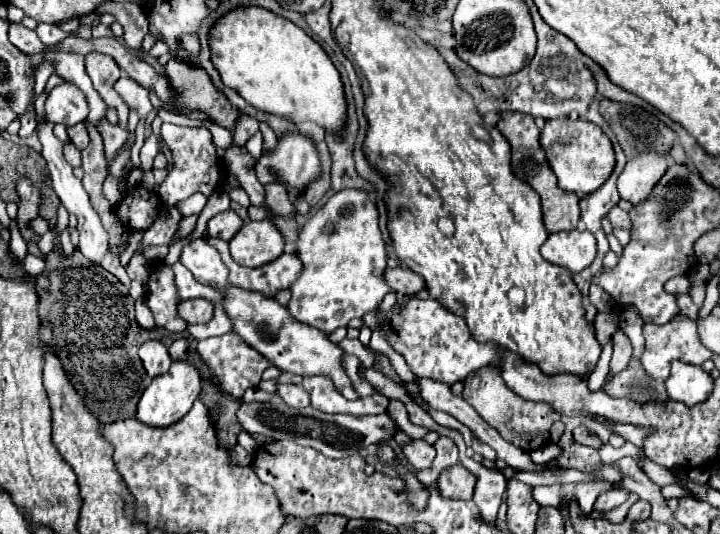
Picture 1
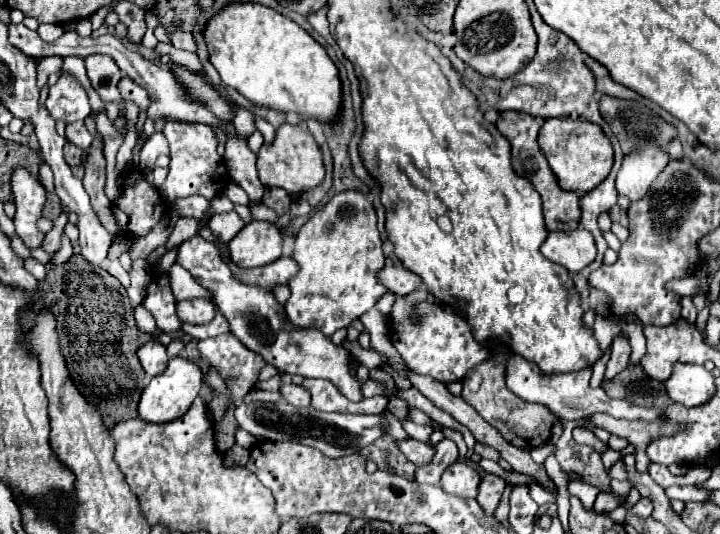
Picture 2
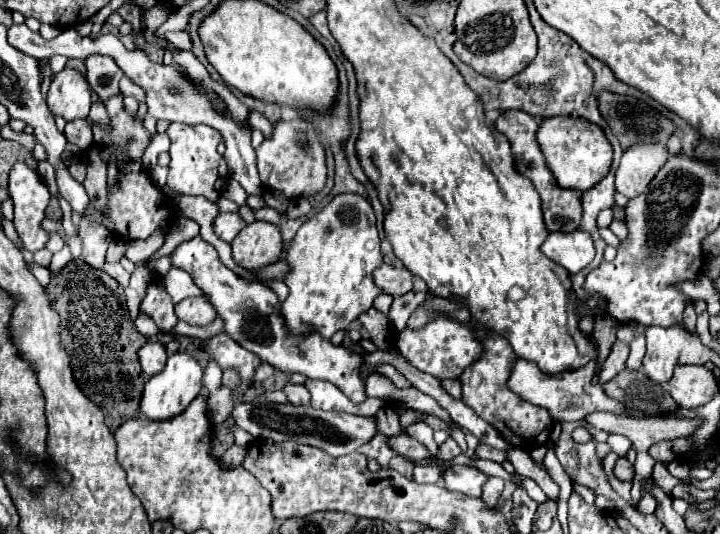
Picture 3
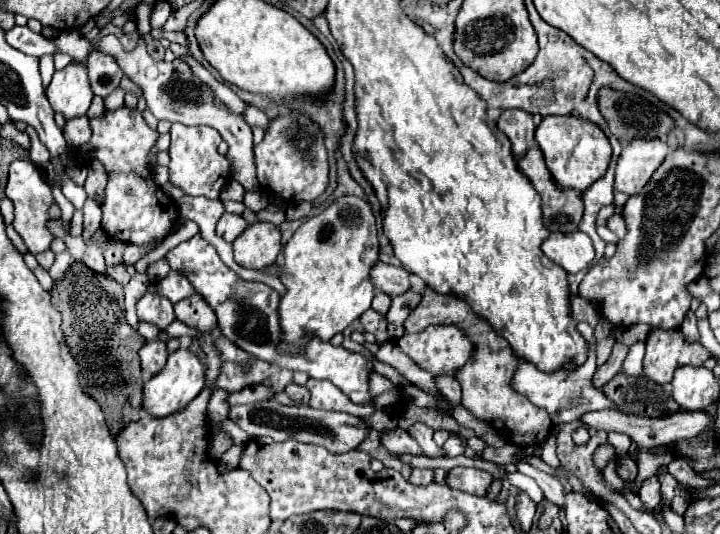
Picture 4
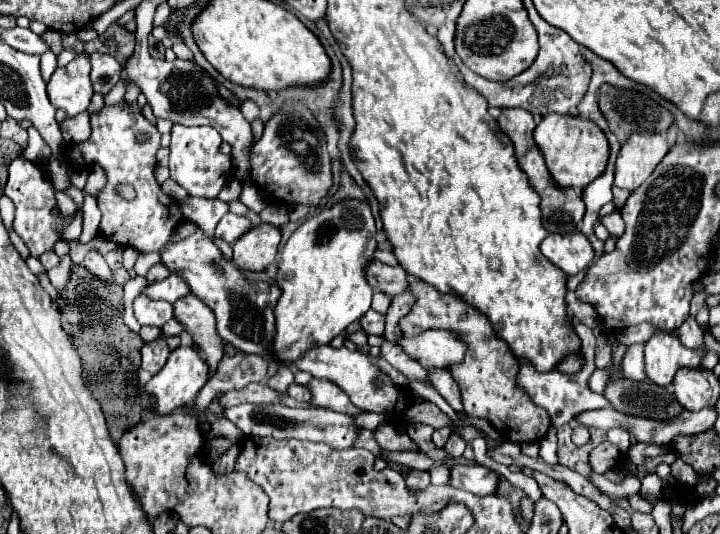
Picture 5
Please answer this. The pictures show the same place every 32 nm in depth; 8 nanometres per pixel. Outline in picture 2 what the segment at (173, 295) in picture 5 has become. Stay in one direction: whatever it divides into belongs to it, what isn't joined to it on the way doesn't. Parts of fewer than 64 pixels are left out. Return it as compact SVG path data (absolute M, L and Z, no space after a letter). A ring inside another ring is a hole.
M174 264L168 272L168 282L172 288L172 294L176 300L186 300L186 298L210 298L212 294L208 290L204 290L200 284L196 284L196 280L190 276L188 270L180 268L178 264Z

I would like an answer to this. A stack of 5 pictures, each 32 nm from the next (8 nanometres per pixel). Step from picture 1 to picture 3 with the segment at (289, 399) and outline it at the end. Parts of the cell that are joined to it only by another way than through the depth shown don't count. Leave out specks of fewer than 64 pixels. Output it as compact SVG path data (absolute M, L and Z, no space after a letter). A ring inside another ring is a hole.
M288 382L288 384L284 386L284 392L286 392L288 400L290 400L294 406L306 406L306 404L310 404L310 392L306 390L306 386L298 386L298 384Z

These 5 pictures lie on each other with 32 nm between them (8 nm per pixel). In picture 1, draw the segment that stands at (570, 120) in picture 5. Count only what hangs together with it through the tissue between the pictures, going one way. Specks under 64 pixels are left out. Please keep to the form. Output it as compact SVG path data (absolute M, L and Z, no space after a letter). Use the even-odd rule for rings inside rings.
M548 120L540 132L540 146L544 148L546 160L558 178L558 186L580 196L598 190L612 174L616 162L612 142L608 140L608 136L596 124L586 120Z

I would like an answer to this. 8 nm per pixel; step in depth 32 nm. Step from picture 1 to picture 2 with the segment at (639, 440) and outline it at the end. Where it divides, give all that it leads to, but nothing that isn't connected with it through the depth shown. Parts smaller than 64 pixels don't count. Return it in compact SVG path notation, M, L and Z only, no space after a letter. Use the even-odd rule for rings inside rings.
M592 414L590 420L616 436L624 436L634 448L636 448L636 470L638 472L648 472L648 466L652 464L650 458L646 456L646 448L650 444L650 440L654 440L656 436L664 436L664 432L668 432L668 436L672 432L680 432L680 428L672 428L672 424L644 424L642 420L616 420L614 416L608 414Z

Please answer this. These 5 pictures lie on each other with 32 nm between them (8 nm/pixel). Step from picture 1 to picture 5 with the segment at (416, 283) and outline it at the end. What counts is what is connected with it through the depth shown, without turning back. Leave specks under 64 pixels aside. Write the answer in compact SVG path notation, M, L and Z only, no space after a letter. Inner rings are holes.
M372 260L366 276L368 284L372 284L374 290L384 292L388 296L398 296L408 288L408 274L402 266L388 266L380 260Z

